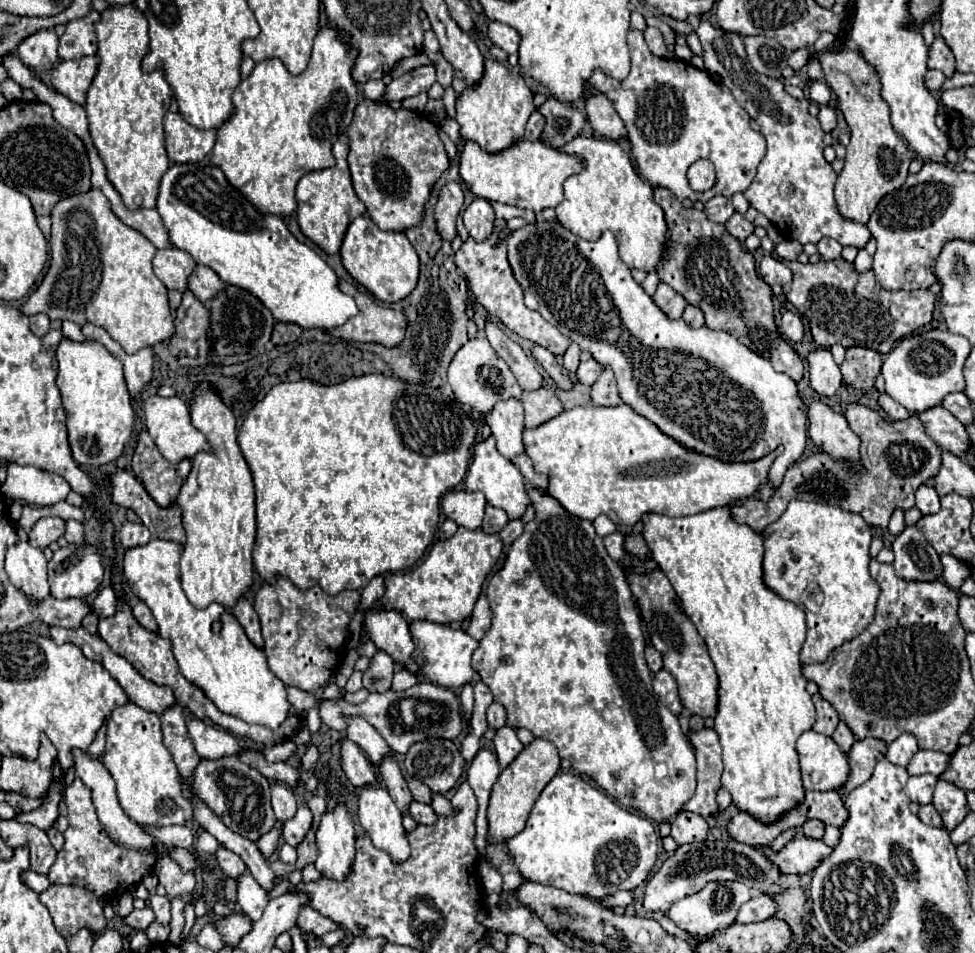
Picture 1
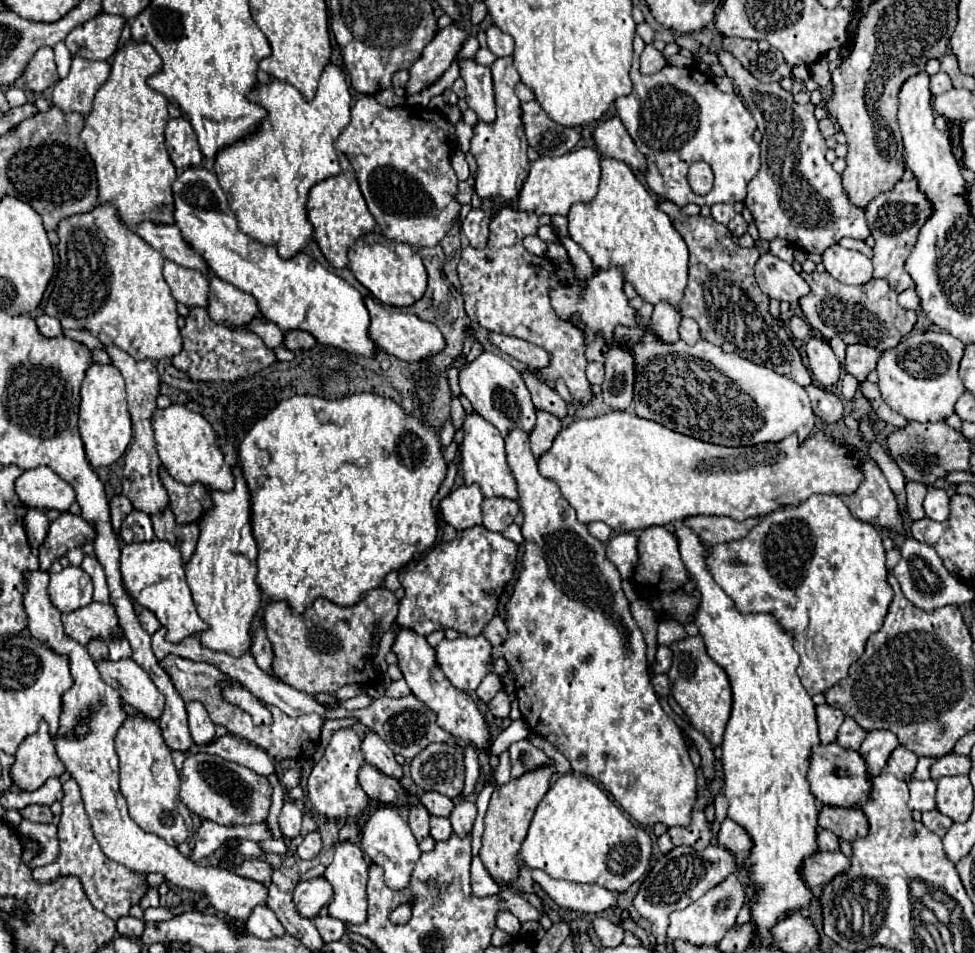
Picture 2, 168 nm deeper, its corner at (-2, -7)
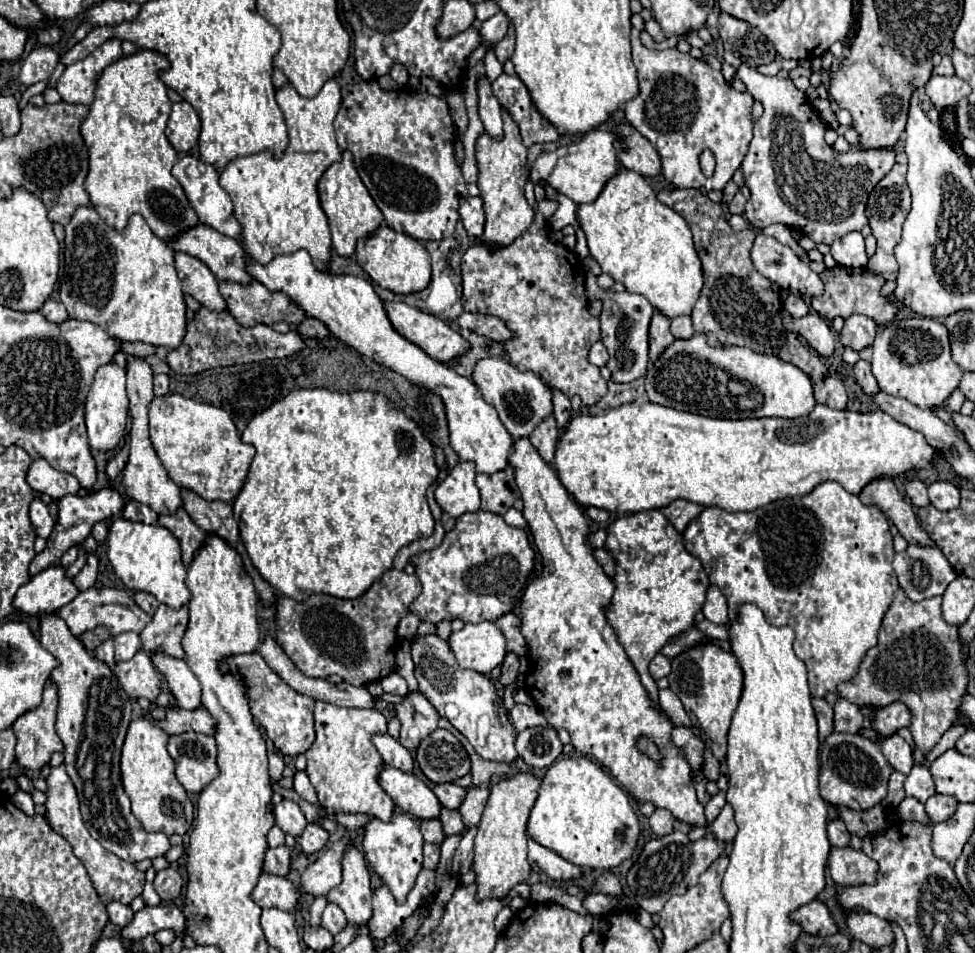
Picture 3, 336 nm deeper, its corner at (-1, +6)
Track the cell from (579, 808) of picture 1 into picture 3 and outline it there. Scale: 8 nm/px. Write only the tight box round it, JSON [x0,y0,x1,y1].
[526,756,640,870]

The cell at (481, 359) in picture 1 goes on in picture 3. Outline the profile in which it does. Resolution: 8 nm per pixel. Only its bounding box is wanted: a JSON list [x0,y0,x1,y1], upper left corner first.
[472,356,552,440]

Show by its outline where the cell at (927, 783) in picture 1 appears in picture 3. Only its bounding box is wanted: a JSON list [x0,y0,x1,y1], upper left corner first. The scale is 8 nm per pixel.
[904,764,936,802]

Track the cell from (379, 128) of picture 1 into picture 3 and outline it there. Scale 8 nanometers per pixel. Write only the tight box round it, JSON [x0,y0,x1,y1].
[334,80,468,242]

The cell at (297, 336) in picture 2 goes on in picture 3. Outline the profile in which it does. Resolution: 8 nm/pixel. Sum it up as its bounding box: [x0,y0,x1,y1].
[296,318,328,338]

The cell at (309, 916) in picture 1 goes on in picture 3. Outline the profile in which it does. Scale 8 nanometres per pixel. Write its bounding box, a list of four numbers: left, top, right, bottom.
[322,904,348,934]

